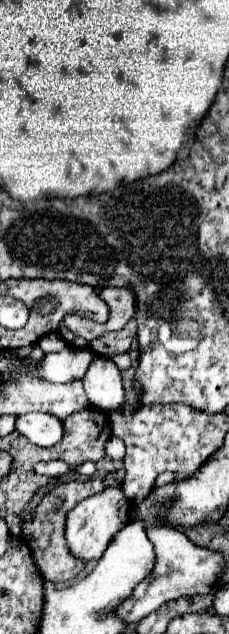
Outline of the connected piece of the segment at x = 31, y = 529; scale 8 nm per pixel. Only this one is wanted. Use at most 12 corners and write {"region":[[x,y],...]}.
{"region":[[101,479],[61,483],[41,499],[23,535],[45,579],[69,581],[69,553],[65,515],[103,491]]}

